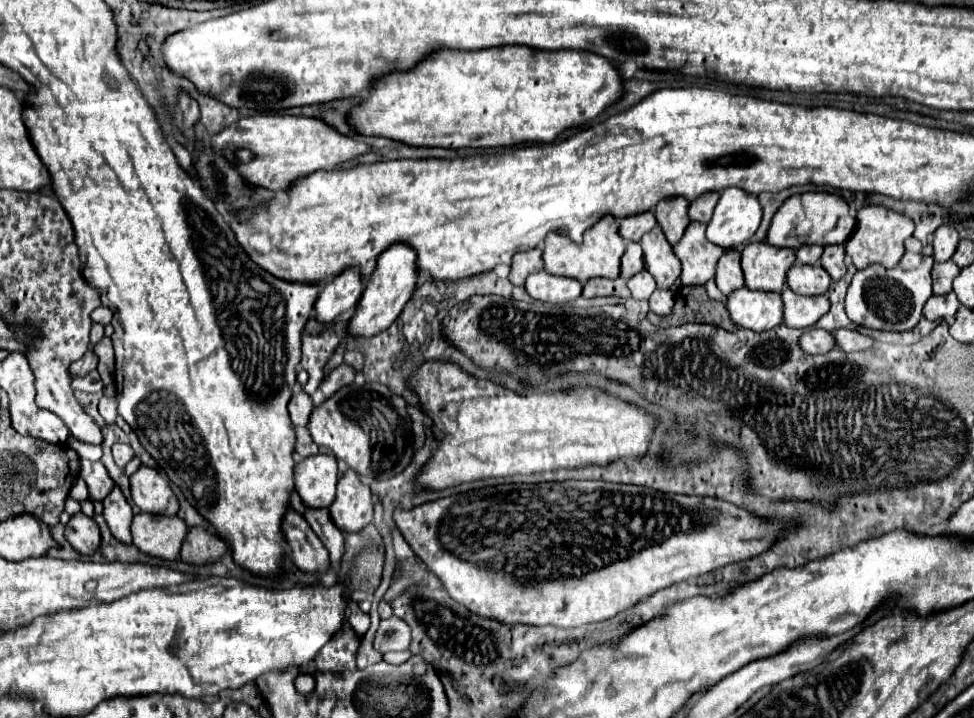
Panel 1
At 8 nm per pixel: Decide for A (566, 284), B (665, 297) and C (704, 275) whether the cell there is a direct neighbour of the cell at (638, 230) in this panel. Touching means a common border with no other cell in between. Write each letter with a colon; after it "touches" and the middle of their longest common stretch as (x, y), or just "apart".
A: apart
B: apart
C: apart

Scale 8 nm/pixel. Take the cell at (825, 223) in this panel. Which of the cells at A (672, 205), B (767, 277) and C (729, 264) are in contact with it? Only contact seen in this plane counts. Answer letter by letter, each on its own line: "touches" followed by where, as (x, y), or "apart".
A: apart
B: touches (779, 247)
C: apart

